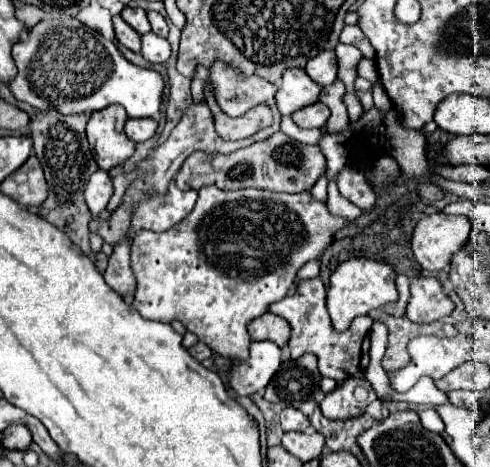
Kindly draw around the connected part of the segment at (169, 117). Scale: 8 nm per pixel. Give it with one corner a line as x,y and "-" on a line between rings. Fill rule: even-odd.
172,23
169,24
169,43
172,48
172,54
170,61
166,63
166,69
168,69
168,77
166,77
166,83
168,83
168,103
166,103
166,127
162,131
162,135
158,137
158,143
156,145
162,145
166,139
168,139
168,133
178,125
180,117
184,115
184,111
188,109
188,105
192,103
192,97
190,97
190,79
186,79
184,75
180,75
176,71
176,61
179,50
180,31

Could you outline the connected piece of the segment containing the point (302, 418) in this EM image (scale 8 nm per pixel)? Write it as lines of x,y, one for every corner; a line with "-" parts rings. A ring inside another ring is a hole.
294,407
284,409
280,413
280,421
282,421
282,429
284,431
306,431
306,427
310,425
308,417
302,411
294,409

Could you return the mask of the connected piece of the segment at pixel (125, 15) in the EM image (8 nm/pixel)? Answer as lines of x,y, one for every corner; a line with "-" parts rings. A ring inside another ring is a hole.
124,7
122,9
122,19
132,27
136,29
140,35
148,33
150,31
150,23
146,19
146,11
140,9
140,7

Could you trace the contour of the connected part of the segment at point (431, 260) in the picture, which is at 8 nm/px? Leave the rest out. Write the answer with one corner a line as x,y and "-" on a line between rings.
432,213
418,221
412,233
412,255
420,269
424,271
442,271
450,265
450,259
454,253
458,253
464,243
468,241
470,233
470,221
462,215
444,215
444,213

